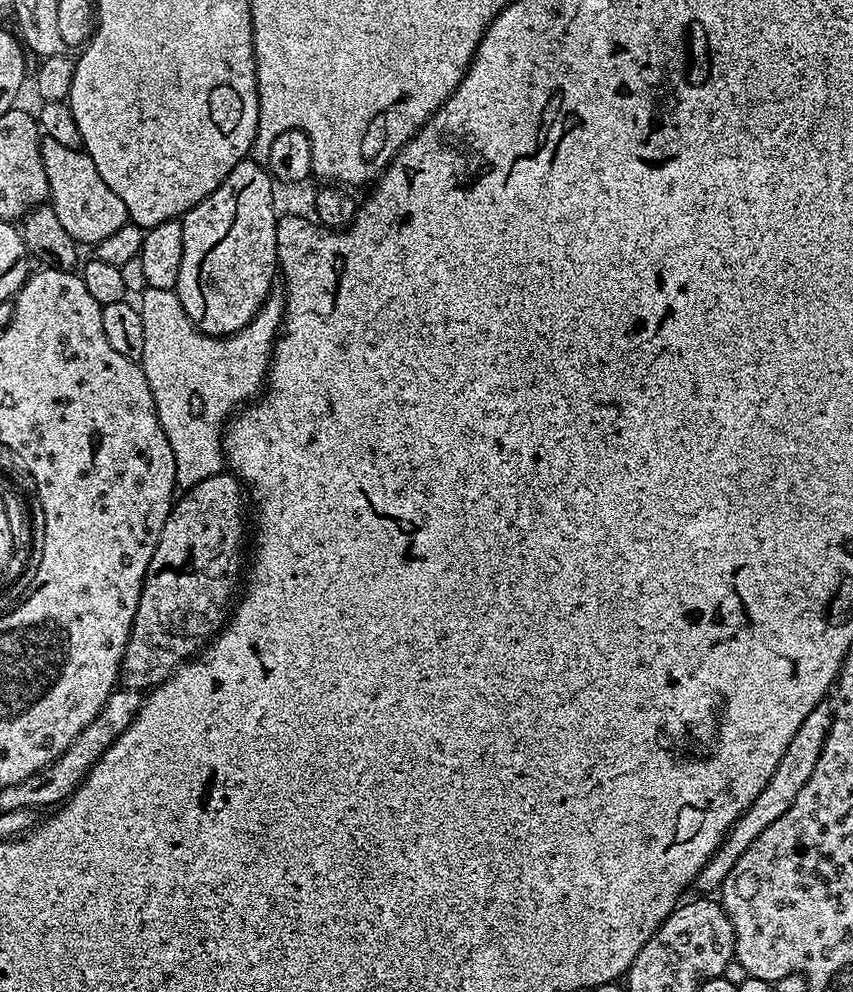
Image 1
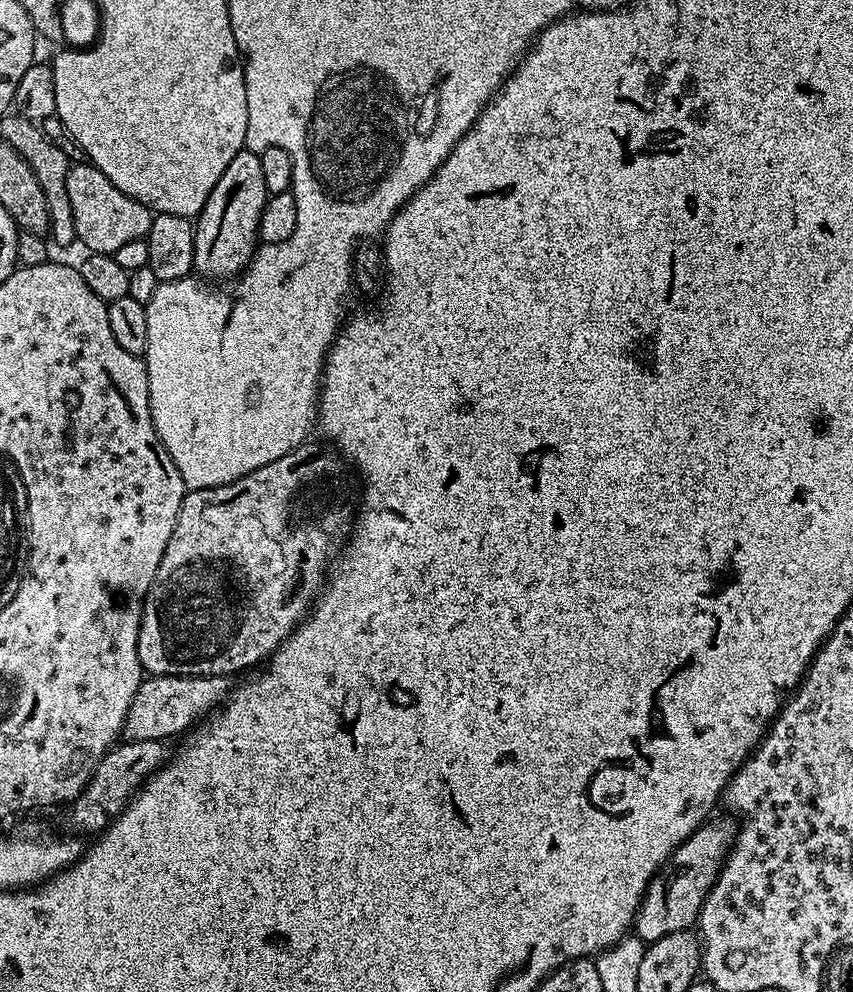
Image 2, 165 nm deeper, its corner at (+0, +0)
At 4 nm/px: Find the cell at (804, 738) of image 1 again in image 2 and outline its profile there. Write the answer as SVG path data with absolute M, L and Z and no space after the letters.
M712 818L701 824L690 838L682 841L668 863L649 884L634 921L635 935L642 939L645 945L654 943L658 938L666 938L666 934L691 929L699 921L702 906L722 866L728 861L732 845L736 843L737 821L716 819Z

